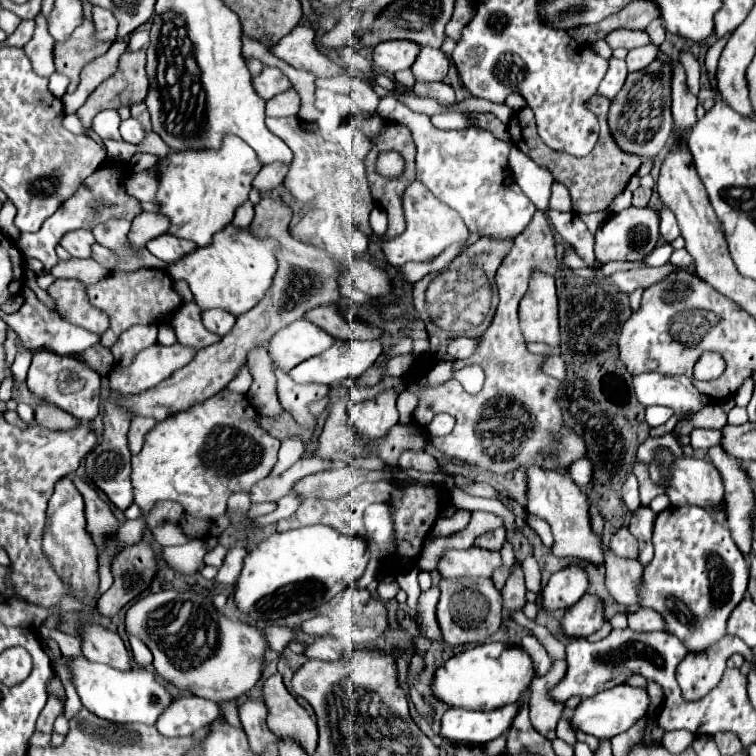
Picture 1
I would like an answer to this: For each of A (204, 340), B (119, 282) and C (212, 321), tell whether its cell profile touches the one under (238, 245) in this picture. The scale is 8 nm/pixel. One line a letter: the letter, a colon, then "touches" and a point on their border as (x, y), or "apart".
A: touches (197, 305)
B: touches (169, 275)
C: touches (222, 309)

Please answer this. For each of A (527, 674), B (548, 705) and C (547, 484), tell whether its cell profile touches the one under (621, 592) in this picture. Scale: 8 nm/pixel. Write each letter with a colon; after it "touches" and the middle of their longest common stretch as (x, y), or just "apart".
A: apart
B: apart
C: touches (603, 554)

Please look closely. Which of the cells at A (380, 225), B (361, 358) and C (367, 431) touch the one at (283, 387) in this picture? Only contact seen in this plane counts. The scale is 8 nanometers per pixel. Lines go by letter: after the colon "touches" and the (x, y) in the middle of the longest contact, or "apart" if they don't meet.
A: apart
B: touches (307, 382)
C: apart

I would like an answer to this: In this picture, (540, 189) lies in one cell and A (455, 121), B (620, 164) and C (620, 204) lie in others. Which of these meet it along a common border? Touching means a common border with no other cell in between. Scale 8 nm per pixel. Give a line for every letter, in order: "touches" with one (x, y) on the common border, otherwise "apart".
A: apart
B: touches (536, 162)
C: apart

